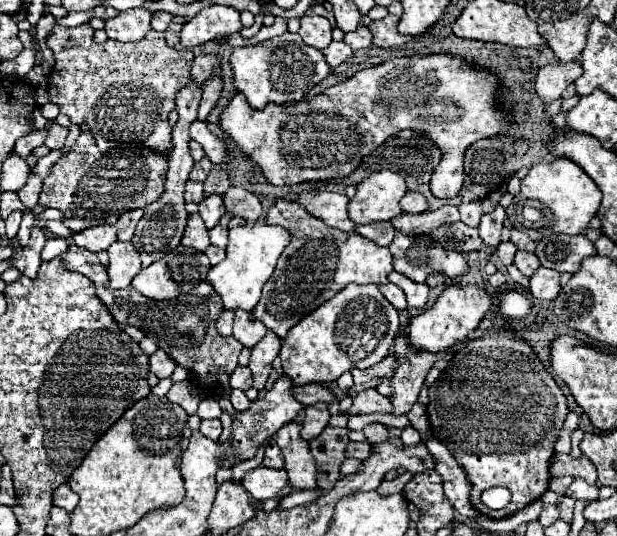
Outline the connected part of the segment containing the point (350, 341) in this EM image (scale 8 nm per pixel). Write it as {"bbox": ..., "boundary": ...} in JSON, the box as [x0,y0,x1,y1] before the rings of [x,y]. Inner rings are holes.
{"bbox":[279,284,399,386],"boundary":[[[349,284],[289,330],[279,352],[283,372],[297,386],[333,382],[351,368],[363,370],[381,362],[389,354],[397,330],[399,314],[379,292],[379,286]]]}

